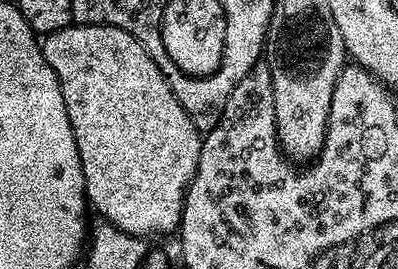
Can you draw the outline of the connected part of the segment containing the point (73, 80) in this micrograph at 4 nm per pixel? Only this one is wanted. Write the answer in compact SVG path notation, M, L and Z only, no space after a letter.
M72 22L68 28L62 28L56 32L46 33L42 37L41 47L45 62L53 66L57 74L57 82L61 86L61 94L65 98L65 110L69 114L69 122L73 126L73 138L77 142L77 154L81 158L81 166L85 174L85 190L87 191L87 202L92 209L100 212L102 219L108 224L125 230L130 236L142 236L152 238L159 236L162 232L174 233L179 227L179 219L183 217L183 200L187 196L187 187L191 179L195 177L195 171L199 165L199 151L203 149L201 133L195 129L191 116L177 102L173 90L169 90L169 82L157 70L157 59L152 53L146 52L125 30L114 28L108 24L76 24Z

